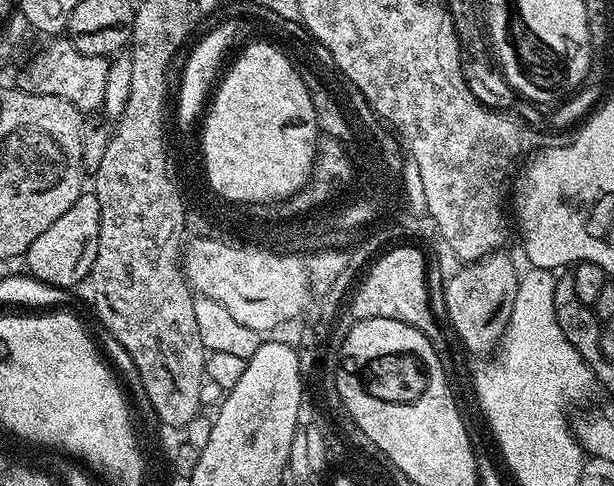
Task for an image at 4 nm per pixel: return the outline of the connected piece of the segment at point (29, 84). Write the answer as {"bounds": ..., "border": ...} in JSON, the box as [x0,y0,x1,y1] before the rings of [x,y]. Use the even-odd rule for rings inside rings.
{"bounds":[19,39,109,115],"border":[[[64,39],[49,40],[52,42],[45,49],[40,49],[33,55],[32,62],[20,73],[19,88],[26,93],[54,95],[58,99],[66,99],[74,103],[84,115],[88,115],[91,109],[99,110],[104,103],[109,58],[81,53],[71,40],[60,40]]]}

